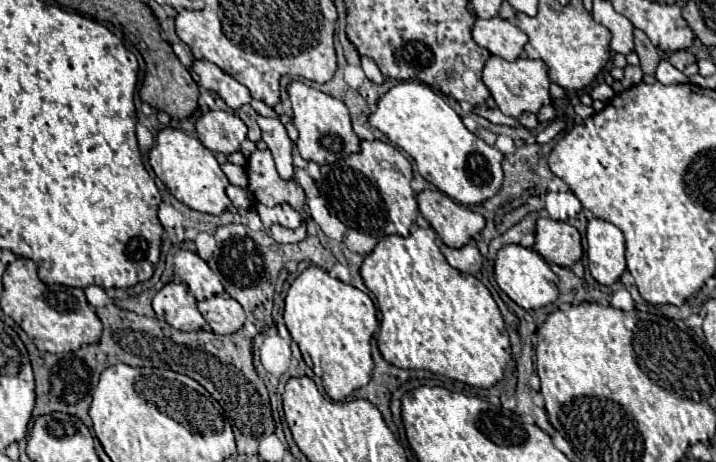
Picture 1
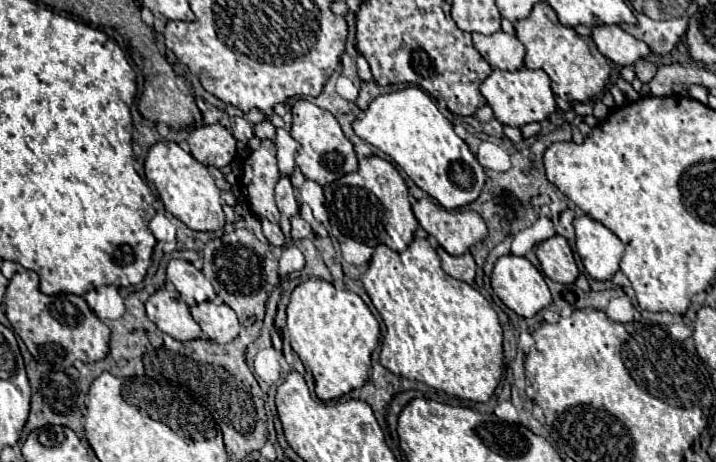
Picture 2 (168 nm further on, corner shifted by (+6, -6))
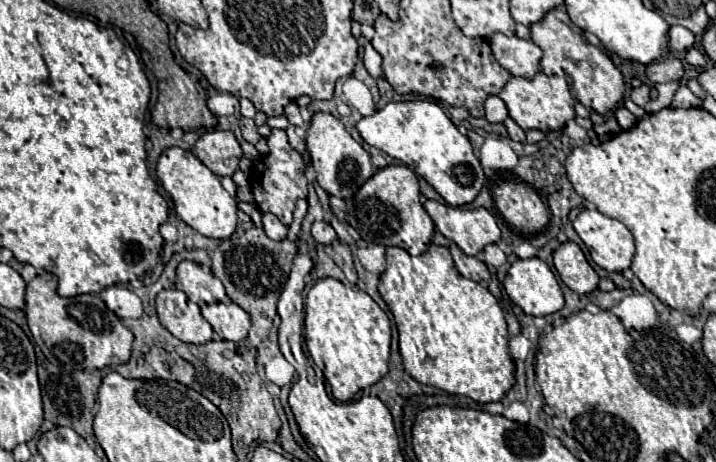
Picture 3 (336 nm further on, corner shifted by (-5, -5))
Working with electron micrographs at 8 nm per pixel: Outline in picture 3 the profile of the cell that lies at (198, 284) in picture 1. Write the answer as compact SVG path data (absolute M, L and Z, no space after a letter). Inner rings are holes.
M188 260L180 262L176 270L176 278L182 292L198 306L212 304L212 302L230 302L222 282L196 262L188 262Z

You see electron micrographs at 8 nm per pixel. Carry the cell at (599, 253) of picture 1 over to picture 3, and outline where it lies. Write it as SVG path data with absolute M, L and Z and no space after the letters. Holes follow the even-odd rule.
M584 208L574 220L574 230L600 268L606 272L622 272L630 268L634 238L620 220L606 216L596 208Z

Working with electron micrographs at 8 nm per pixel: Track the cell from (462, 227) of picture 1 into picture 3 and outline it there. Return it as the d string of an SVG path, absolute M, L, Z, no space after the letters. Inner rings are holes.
M426 200L424 210L430 214L436 230L454 240L464 254L476 256L484 246L500 240L500 228L486 208L464 210L436 200Z

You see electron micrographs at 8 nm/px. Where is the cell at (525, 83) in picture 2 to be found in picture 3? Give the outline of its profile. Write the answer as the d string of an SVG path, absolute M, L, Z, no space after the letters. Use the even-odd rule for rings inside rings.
M538 72L534 78L516 78L512 76L508 84L498 94L504 104L508 106L510 118L522 128L522 130L562 130L570 118L576 116L574 112L574 98L568 90L568 82L560 76L546 76L544 72Z

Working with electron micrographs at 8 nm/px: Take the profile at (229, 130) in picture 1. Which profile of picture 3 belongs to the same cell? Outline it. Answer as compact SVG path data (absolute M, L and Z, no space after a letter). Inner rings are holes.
M212 130L198 138L196 156L218 176L232 176L238 170L242 148L230 130Z

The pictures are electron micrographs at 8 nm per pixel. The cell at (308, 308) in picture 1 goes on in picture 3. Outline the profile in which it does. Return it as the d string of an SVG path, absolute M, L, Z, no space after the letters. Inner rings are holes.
M320 278L306 296L304 342L312 360L322 360L332 394L348 402L362 388L376 384L388 372L390 320L362 290L352 290L336 278Z

